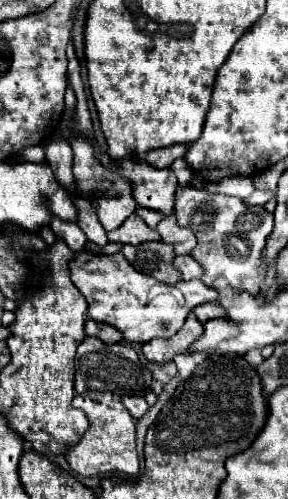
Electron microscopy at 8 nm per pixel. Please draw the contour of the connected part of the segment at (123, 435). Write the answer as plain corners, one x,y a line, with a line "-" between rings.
89,391
73,397
73,407
81,409
89,419
89,429
77,445
69,445
65,459
71,469
83,477
103,477
109,473
125,473
135,477
139,473
139,457
135,451
135,419
111,393

